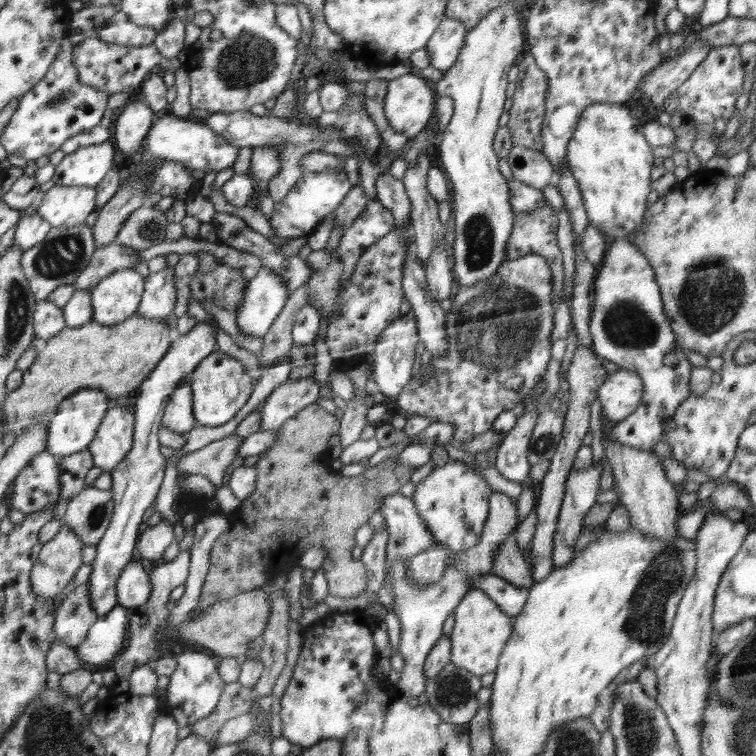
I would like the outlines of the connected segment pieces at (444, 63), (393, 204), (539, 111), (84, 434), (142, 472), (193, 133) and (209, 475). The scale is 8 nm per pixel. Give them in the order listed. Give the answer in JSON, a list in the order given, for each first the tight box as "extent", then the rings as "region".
[{"extent":[425,17,466,71],"region":[[[444,17],[425,46],[430,55],[429,65],[436,70],[447,71],[456,62],[466,33],[462,22]]]},{"extent":[373,171,411,226],"region":[[[392,171],[377,175],[373,182],[376,186],[376,200],[392,213],[395,226],[403,226],[411,216],[411,202],[403,180]]]},{"extent":[507,50,548,150],"region":[[[527,50],[524,59],[518,65],[519,73],[515,81],[516,89],[513,95],[513,104],[508,112],[509,121],[507,127],[511,130],[512,143],[514,146],[524,146],[530,150],[543,150],[541,133],[542,121],[545,115],[546,91],[548,88],[548,77],[543,70],[538,68],[535,58]]]},{"extent":[46,389,106,457],"region":[[[80,389],[76,393],[69,394],[57,411],[57,415],[47,424],[46,451],[59,457],[80,453],[86,450],[92,440],[97,436],[97,430],[105,419],[106,393],[100,389]]]},{"extent":[87,321,217,618],"region":[[[197,321],[196,325],[186,335],[181,335],[175,343],[171,344],[169,352],[158,362],[158,365],[150,372],[149,377],[141,386],[138,400],[134,404],[136,409],[136,432],[133,434],[133,449],[129,450],[124,460],[109,472],[112,478],[111,491],[116,509],[112,520],[109,522],[108,532],[104,534],[96,545],[96,557],[91,563],[92,572],[87,580],[92,608],[98,618],[104,617],[117,605],[116,583],[118,575],[123,568],[132,563],[132,552],[137,545],[140,531],[143,529],[142,516],[153,505],[156,495],[159,493],[166,466],[166,457],[160,453],[158,431],[162,427],[161,419],[166,409],[166,403],[182,379],[198,367],[198,364],[206,356],[214,353],[217,346],[216,329],[212,323]]]},{"extent":[142,111,239,175],"region":[[[168,111],[157,115],[154,119],[153,125],[142,143],[142,149],[144,155],[179,161],[190,169],[204,170],[206,175],[233,168],[239,151],[238,147],[226,142],[222,136],[208,128],[203,122],[192,117],[178,117]]]},{"extent":[176,433,243,490],"region":[[[236,433],[212,441],[203,448],[184,455],[176,463],[176,470],[185,475],[202,474],[215,486],[215,490],[218,490],[224,484],[224,473],[236,458],[242,441],[243,438]]]}]

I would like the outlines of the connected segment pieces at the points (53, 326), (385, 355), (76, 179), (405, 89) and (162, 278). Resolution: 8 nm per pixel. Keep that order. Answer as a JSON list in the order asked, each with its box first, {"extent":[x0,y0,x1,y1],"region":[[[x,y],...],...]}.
[{"extent":[33,299,66,341],"region":[[[48,299],[35,306],[33,331],[37,339],[48,341],[66,327],[62,309]]]},{"extent":[372,312,419,407],"region":[[[409,312],[406,316],[399,316],[380,334],[376,348],[372,353],[374,363],[374,382],[380,388],[379,398],[389,407],[395,407],[394,402],[412,378],[412,368],[416,358],[416,346],[419,342],[415,315]]]},{"extent":[52,142,114,186],"region":[[[110,142],[80,147],[55,166],[52,182],[60,186],[96,186],[114,164]]]},{"extent":[383,72,435,140],"region":[[[414,72],[390,80],[384,100],[383,111],[389,125],[410,140],[425,128],[435,111],[432,83]]]},{"extent":[137,267,176,324],"region":[[[172,267],[150,273],[146,277],[145,294],[141,298],[137,314],[167,324],[176,304],[175,278]]]}]

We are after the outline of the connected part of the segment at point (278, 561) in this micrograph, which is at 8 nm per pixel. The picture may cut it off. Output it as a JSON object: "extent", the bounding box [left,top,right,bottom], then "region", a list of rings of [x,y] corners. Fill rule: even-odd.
{"extent":[190,402,417,619],"region":[[[315,402],[277,428],[278,440],[270,450],[260,454],[260,460],[253,465],[257,474],[255,490],[248,499],[241,501],[236,510],[228,514],[230,528],[214,542],[213,550],[209,554],[209,572],[206,573],[197,605],[190,612],[190,619],[202,614],[202,611],[215,602],[251,590],[266,589],[270,580],[278,572],[284,571],[286,564],[298,565],[302,554],[312,546],[321,547],[327,552],[321,569],[327,578],[329,597],[356,597],[364,592],[369,578],[366,565],[361,559],[352,557],[355,532],[368,523],[370,516],[379,510],[384,497],[398,493],[400,488],[410,482],[417,469],[415,466],[404,466],[396,456],[364,468],[364,473],[358,477],[343,476],[341,470],[329,470],[331,459],[328,440],[339,431],[339,420],[339,416],[329,414]]]}

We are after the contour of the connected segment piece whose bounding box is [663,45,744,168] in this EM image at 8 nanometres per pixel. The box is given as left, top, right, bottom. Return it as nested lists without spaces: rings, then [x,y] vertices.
[[[738,45],[712,48],[698,68],[695,68],[690,76],[663,102],[664,112],[672,115],[675,110],[679,110],[683,112],[682,116],[695,122],[696,140],[692,144],[692,151],[700,158],[701,168],[704,168],[704,164],[717,154],[717,146],[712,140],[712,134],[724,132],[726,124],[730,122],[734,114],[736,98],[743,93],[744,69],[742,66]]]

